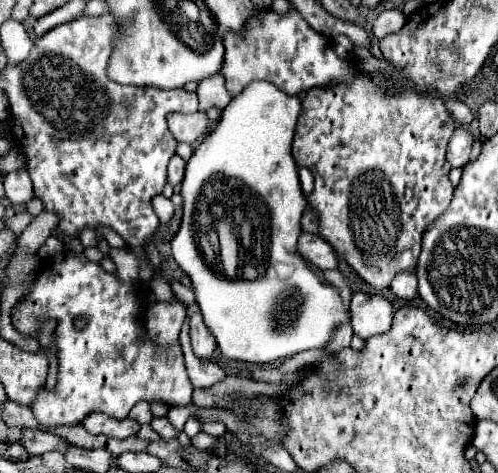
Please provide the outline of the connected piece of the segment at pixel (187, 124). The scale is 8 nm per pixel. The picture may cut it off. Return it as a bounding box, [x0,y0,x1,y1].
[167,111,207,143]

